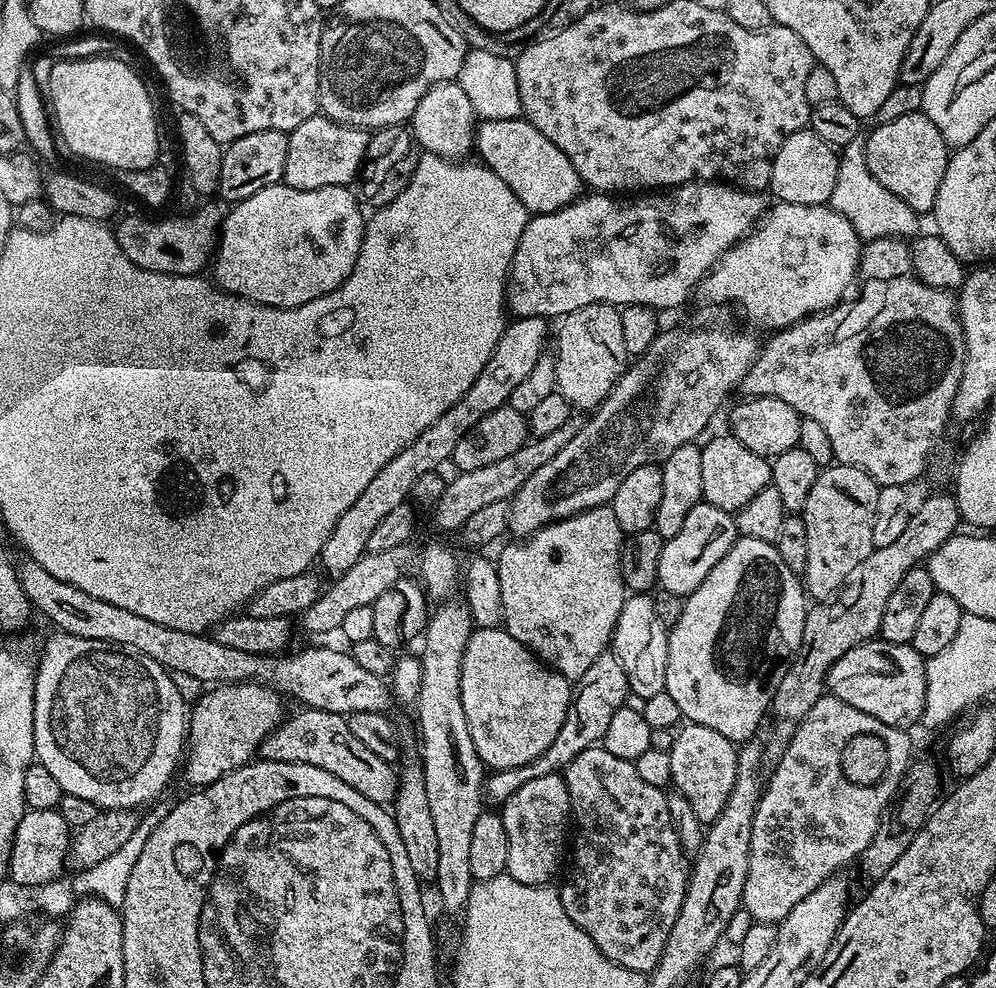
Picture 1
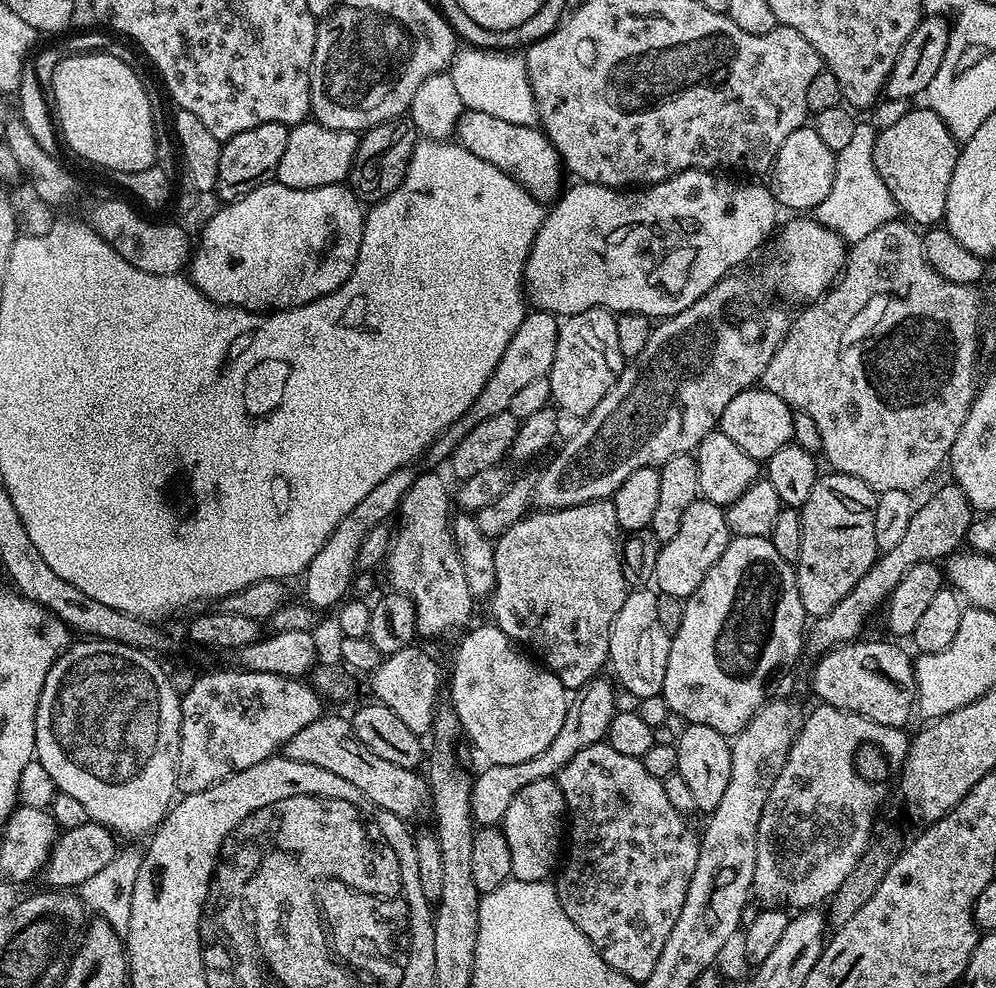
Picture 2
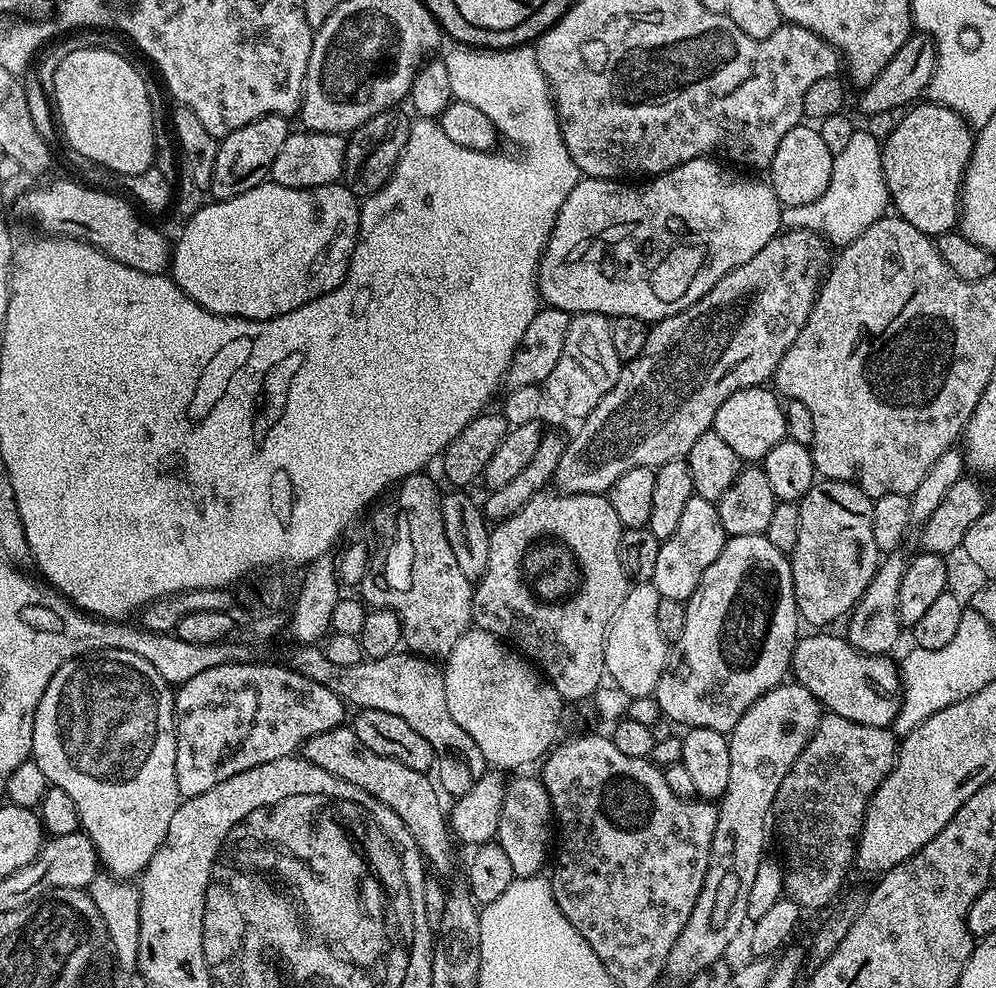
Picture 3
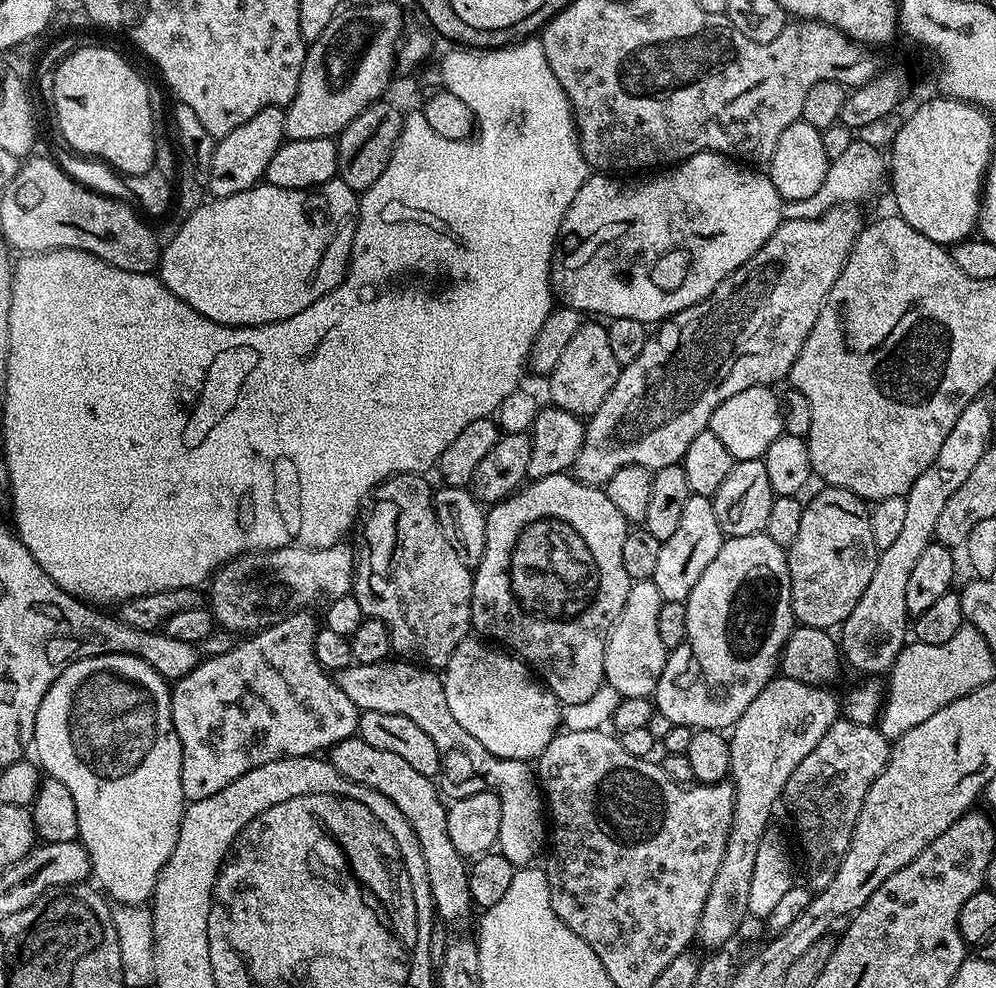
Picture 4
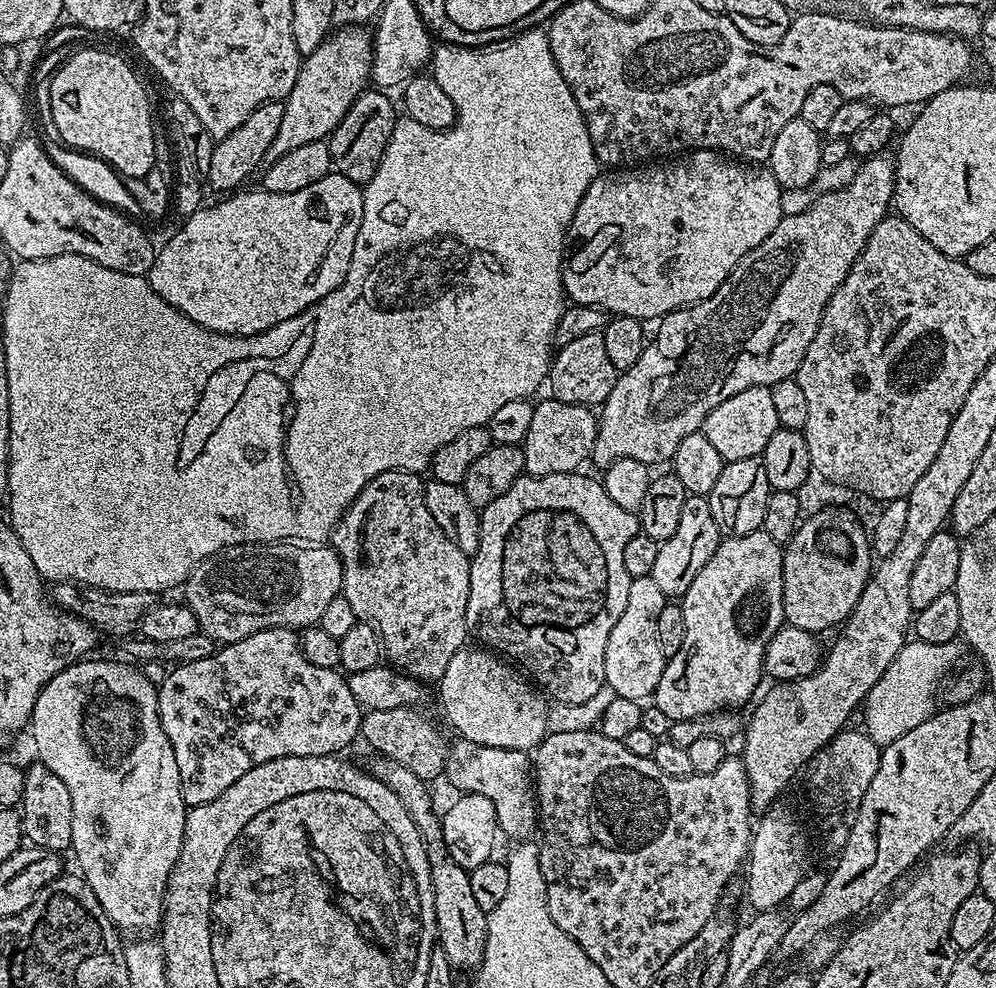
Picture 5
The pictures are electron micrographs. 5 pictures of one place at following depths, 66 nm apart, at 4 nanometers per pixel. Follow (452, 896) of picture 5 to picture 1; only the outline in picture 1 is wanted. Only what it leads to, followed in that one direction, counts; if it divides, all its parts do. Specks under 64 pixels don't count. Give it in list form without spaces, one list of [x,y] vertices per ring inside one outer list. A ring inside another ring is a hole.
[[[304,708],[297,716],[285,719],[261,742],[259,755],[274,762],[302,762],[306,766],[319,766],[354,786],[358,794],[370,798],[373,806],[391,805],[396,797],[397,773],[389,761],[378,758],[367,746],[354,738],[347,719],[341,713]]]

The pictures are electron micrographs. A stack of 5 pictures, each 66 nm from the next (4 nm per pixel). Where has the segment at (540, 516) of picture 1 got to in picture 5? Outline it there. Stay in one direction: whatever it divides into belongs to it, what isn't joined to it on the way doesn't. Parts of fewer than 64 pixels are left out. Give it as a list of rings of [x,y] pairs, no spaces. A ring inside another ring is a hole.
[[[884,154],[867,157],[857,167],[854,178],[845,188],[839,188],[833,192],[828,192],[825,196],[818,197],[809,208],[802,210],[802,214],[781,216],[778,226],[774,226],[774,230],[770,230],[770,238],[766,238],[757,248],[750,250],[750,254],[746,254],[742,258],[742,262],[738,262],[738,266],[734,266],[734,270],[726,278],[726,282],[722,282],[718,286],[718,290],[714,290],[714,294],[710,294],[710,298],[692,304],[688,308],[679,308],[673,312],[668,312],[665,316],[660,317],[655,325],[655,328],[657,327],[656,337],[653,340],[651,337],[645,343],[642,355],[638,357],[638,362],[634,362],[634,366],[630,366],[630,370],[617,375],[614,390],[610,390],[610,394],[599,409],[594,450],[590,457],[591,463],[597,464],[597,469],[607,468],[608,465],[618,462],[618,458],[634,458],[634,462],[642,462],[649,466],[657,466],[656,464],[662,463],[663,460],[664,463],[671,461],[672,455],[678,450],[678,445],[682,443],[682,438],[686,438],[686,434],[701,431],[704,426],[704,419],[710,414],[710,410],[714,410],[714,406],[726,402],[726,398],[734,398],[734,394],[742,394],[742,390],[747,388],[754,386],[767,388],[795,377],[802,358],[806,358],[806,346],[810,346],[810,342],[814,342],[814,334],[818,334],[822,314],[826,310],[834,290],[838,290],[838,286],[842,286],[842,282],[846,278],[846,274],[850,274],[854,262],[860,257],[866,242],[870,238],[874,226],[878,226],[878,222],[882,222],[893,207],[896,191],[896,166],[889,157],[888,160],[886,157],[887,155]]]

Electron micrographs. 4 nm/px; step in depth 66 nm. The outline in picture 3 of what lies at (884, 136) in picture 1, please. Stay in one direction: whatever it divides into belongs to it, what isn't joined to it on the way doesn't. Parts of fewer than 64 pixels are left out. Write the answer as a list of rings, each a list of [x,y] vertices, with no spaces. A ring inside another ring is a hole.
[[[935,102],[924,103],[909,107],[902,122],[894,126],[894,134],[883,140],[879,171],[888,187],[895,215],[910,222],[914,230],[935,238],[957,227],[960,190],[972,157],[974,132],[954,110]]]

